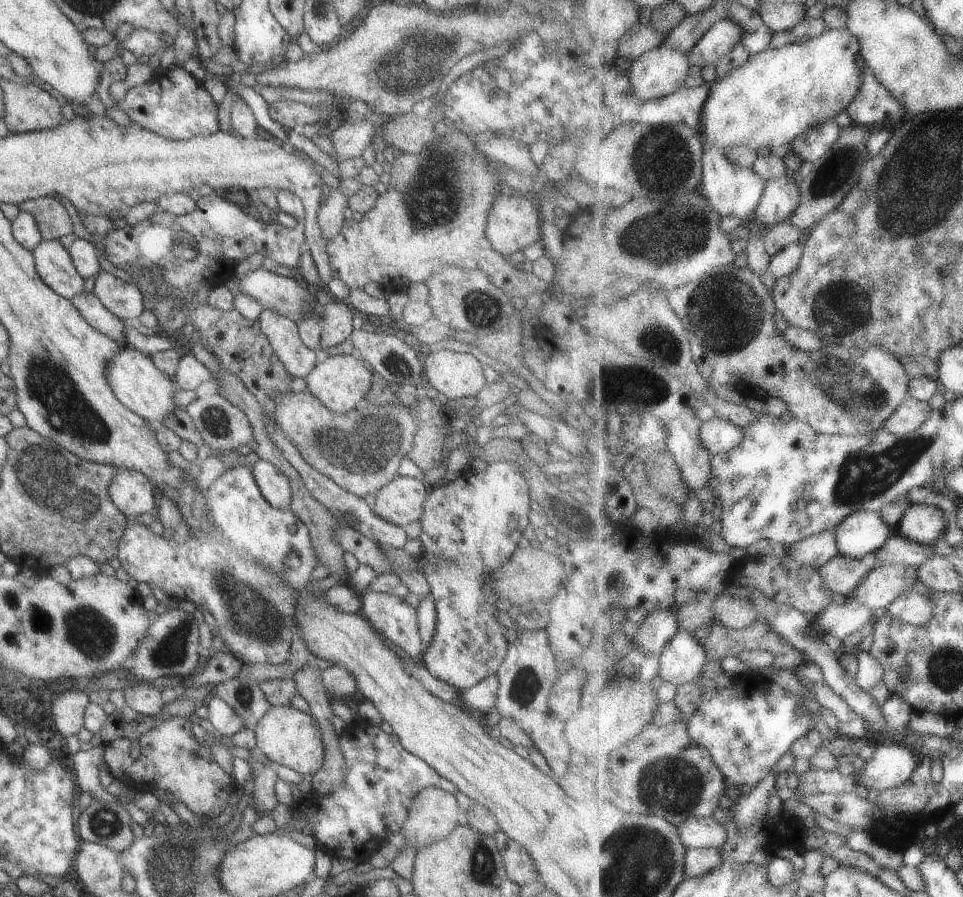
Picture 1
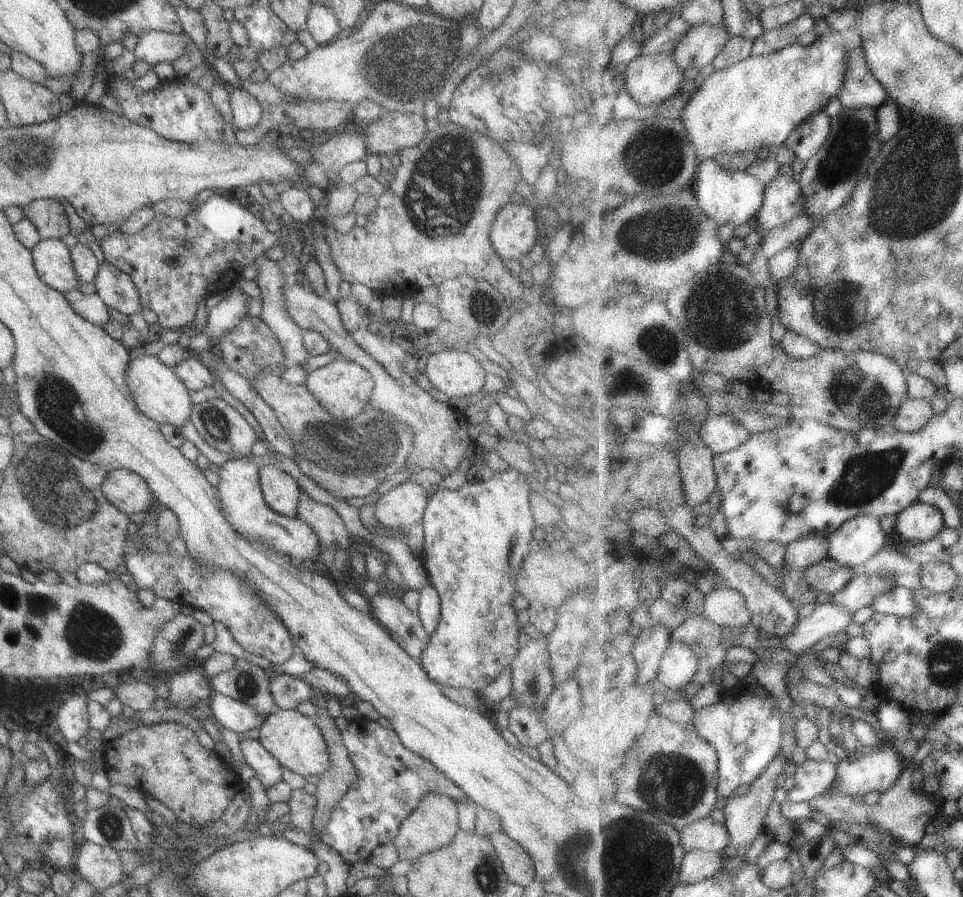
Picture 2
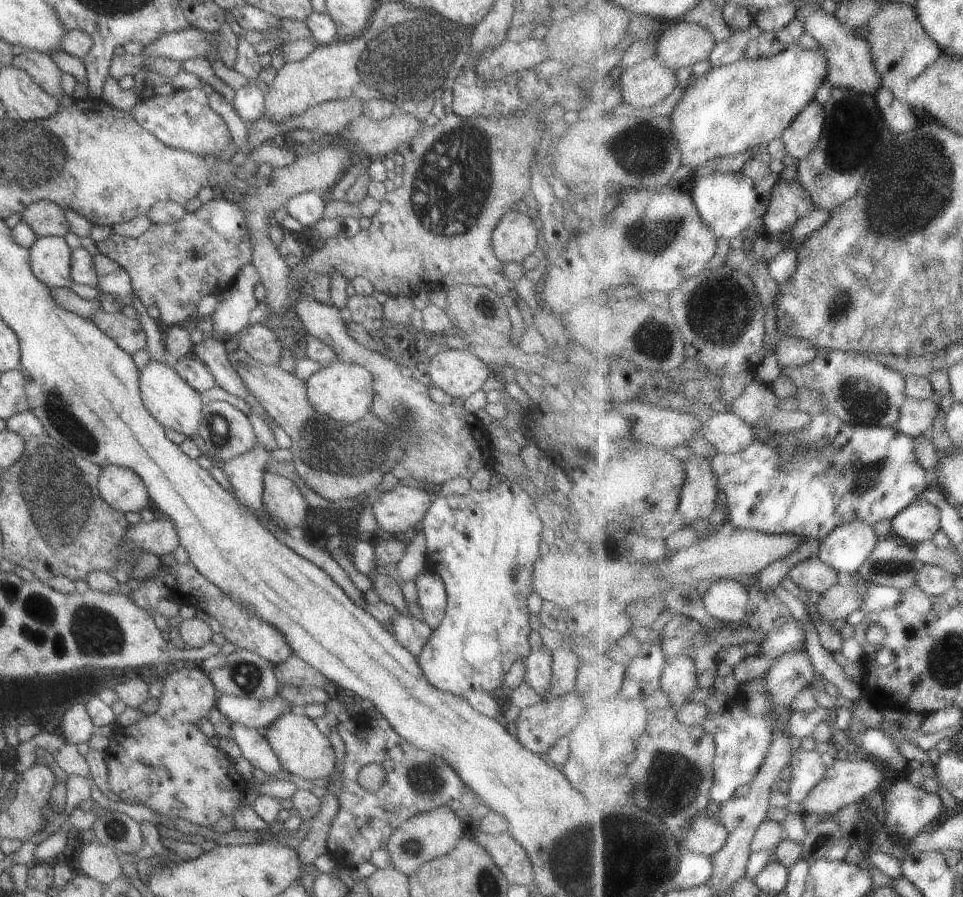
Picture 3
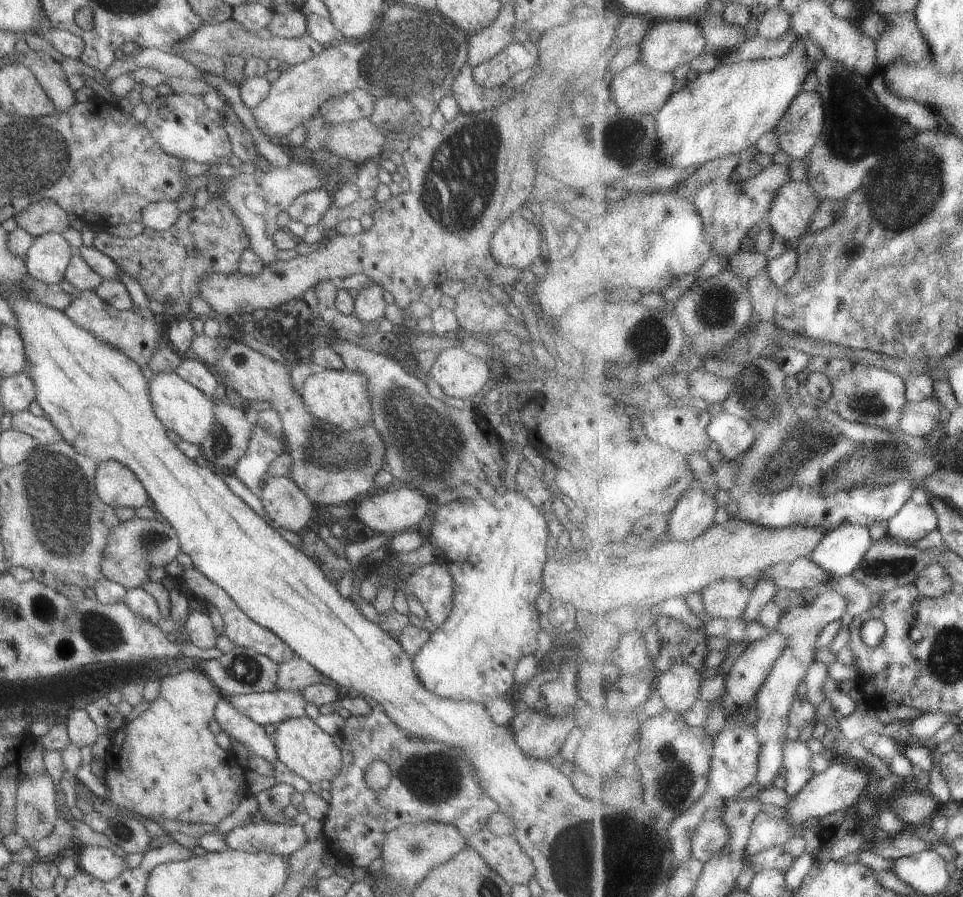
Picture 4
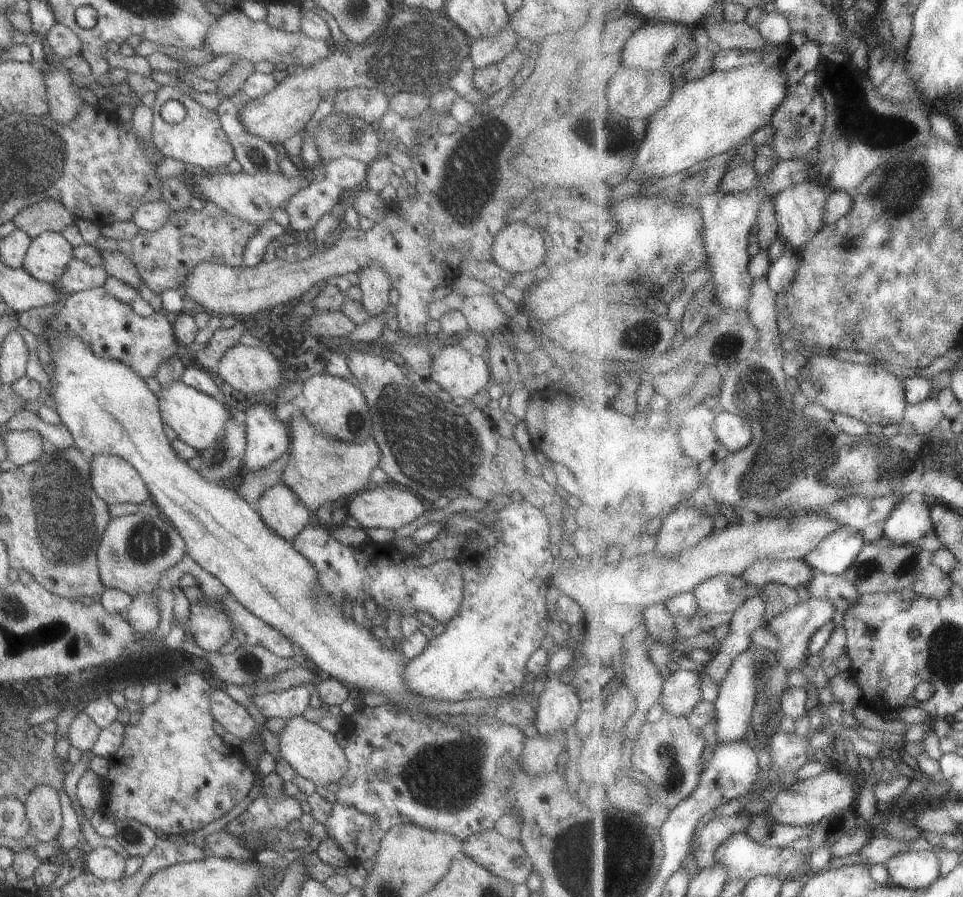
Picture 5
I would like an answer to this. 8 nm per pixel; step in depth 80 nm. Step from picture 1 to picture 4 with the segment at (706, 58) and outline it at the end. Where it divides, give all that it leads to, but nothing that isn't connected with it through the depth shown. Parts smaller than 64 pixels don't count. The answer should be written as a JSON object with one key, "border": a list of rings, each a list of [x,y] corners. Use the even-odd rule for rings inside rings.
{"border":[[[660,21],[642,38],[640,62],[660,73],[678,72],[699,54],[708,51],[709,42],[704,30],[694,21]]]}

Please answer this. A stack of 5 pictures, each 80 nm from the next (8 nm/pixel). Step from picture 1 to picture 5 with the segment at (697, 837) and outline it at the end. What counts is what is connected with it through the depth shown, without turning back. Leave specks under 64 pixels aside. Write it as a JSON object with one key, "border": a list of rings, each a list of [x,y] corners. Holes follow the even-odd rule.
{"border":[[[734,813],[729,816],[709,821],[698,833],[695,854],[693,854],[699,868],[710,869],[715,866],[714,858],[717,847],[723,841],[741,833],[747,833],[755,815]]]}

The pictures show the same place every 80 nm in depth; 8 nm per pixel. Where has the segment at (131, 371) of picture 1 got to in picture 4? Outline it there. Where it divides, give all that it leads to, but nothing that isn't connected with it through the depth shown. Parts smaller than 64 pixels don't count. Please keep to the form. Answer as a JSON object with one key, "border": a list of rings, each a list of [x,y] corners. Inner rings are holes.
{"border":[[[174,372],[152,374],[151,380],[147,382],[148,395],[152,402],[152,411],[159,422],[170,435],[181,441],[201,446],[216,424],[214,401],[188,382],[181,380]]]}

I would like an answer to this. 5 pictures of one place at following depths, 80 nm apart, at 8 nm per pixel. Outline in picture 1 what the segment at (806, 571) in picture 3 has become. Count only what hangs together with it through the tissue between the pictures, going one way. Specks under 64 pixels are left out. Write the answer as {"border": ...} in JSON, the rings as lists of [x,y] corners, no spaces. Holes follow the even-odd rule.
{"border":[[[837,555],[824,564],[819,572],[827,588],[830,588],[833,593],[848,595],[860,585],[862,580],[865,580],[872,570],[873,567],[870,567],[864,560]]]}

